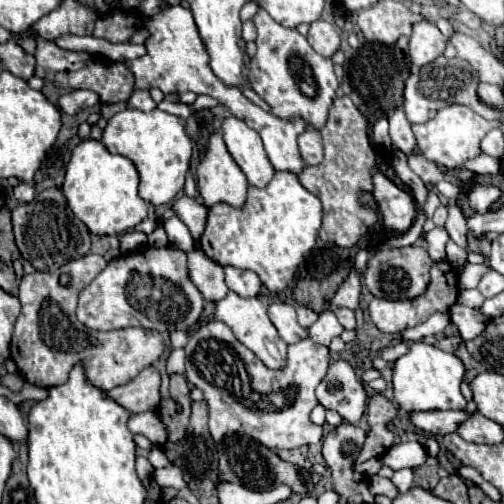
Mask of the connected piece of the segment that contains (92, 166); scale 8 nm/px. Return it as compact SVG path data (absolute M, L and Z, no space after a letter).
M87 138L73 148L61 188L67 204L91 234L113 236L131 230L135 224L147 218L147 204L139 198L137 186L139 172L129 158L111 154L101 140Z

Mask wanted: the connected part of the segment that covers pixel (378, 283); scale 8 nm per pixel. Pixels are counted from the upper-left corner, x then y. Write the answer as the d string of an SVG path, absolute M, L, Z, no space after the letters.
M407 246L407 248L393 248L393 250L379 250L371 260L363 274L363 280L369 288L369 292L377 298L385 300L415 300L419 298L427 286L429 286L429 270L433 266L433 260L429 258L429 252L419 246Z

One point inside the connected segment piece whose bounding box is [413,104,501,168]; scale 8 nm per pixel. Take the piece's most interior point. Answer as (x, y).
(454, 136)

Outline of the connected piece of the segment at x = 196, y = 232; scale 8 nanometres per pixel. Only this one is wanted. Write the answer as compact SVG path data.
M181 196L179 200L175 200L173 210L189 226L193 240L199 242L199 238L201 238L201 234L205 230L205 224L207 224L207 208L201 206L201 204L197 204L193 198Z

